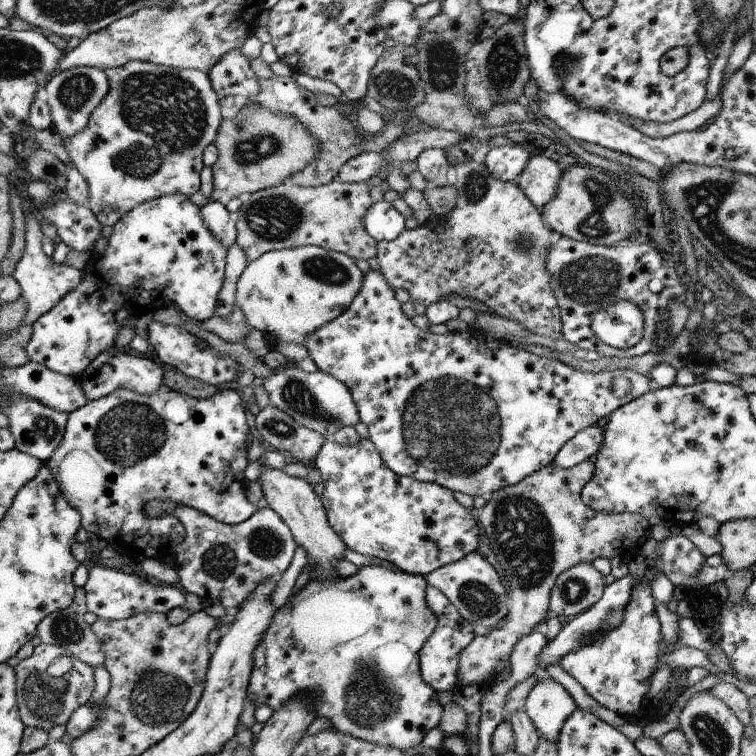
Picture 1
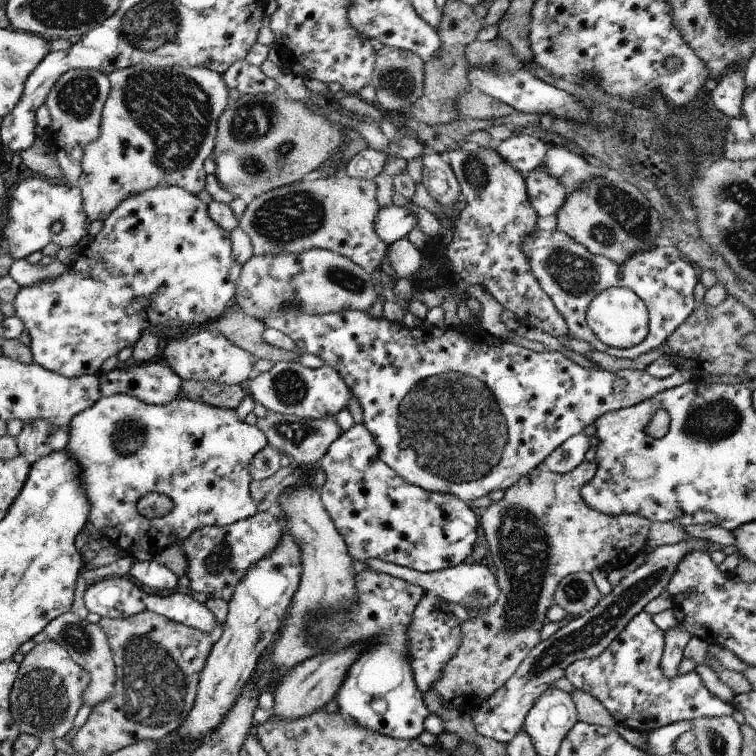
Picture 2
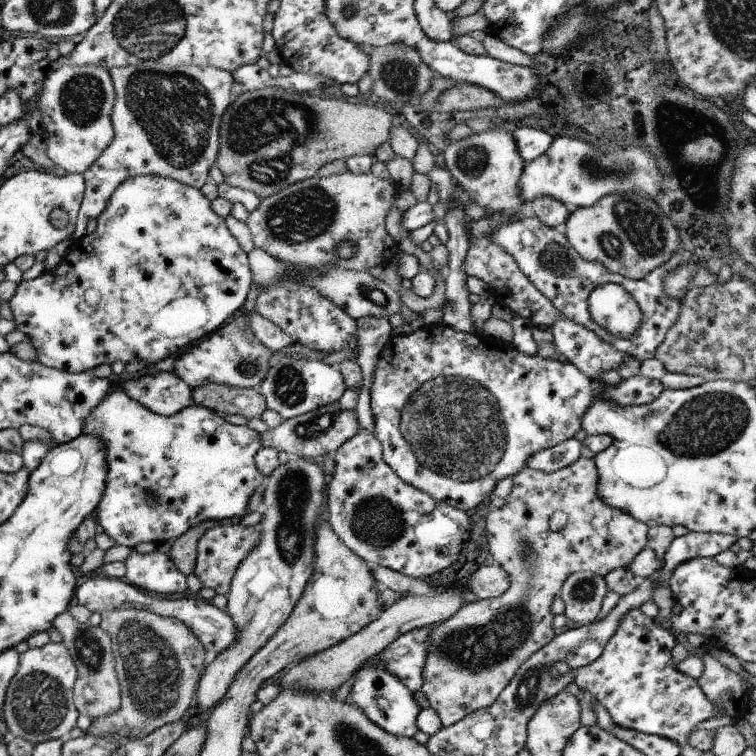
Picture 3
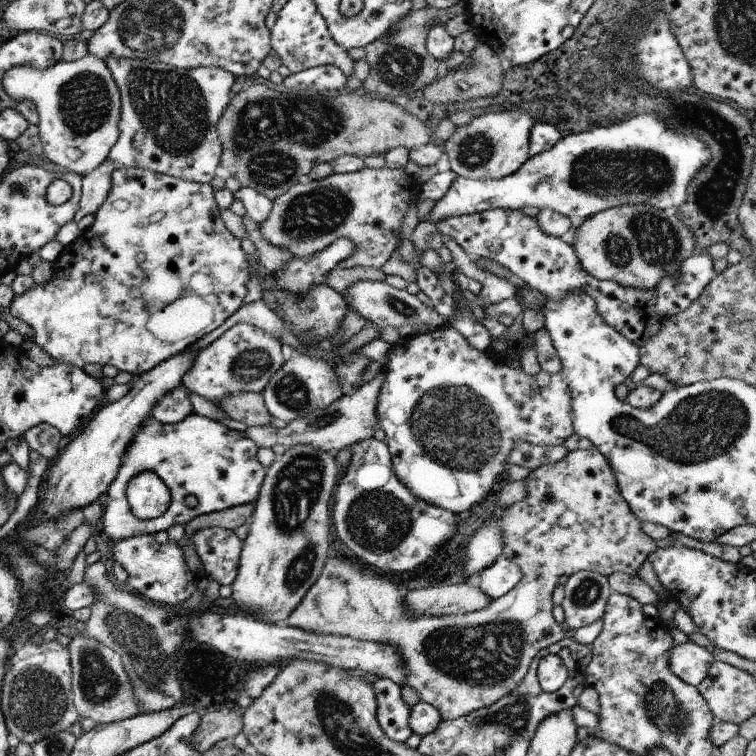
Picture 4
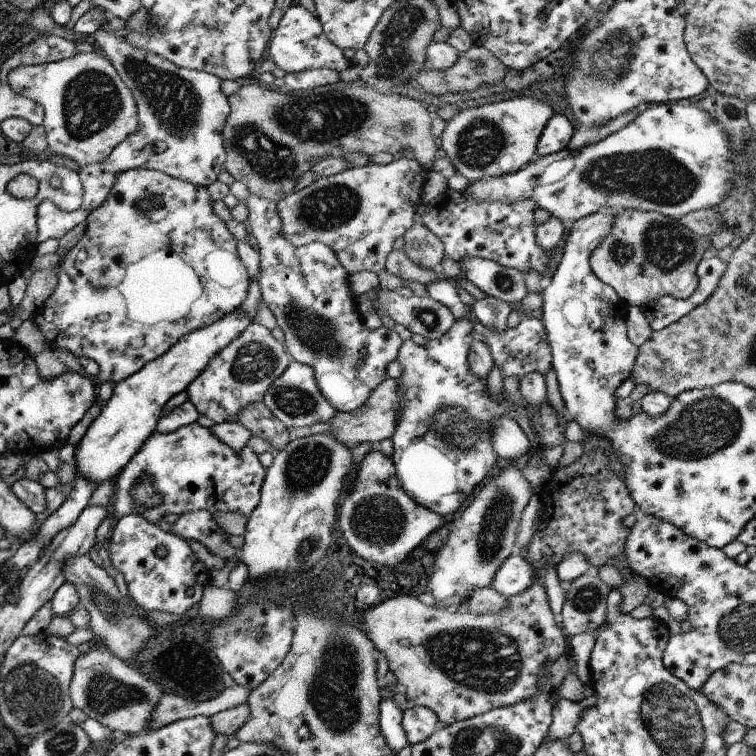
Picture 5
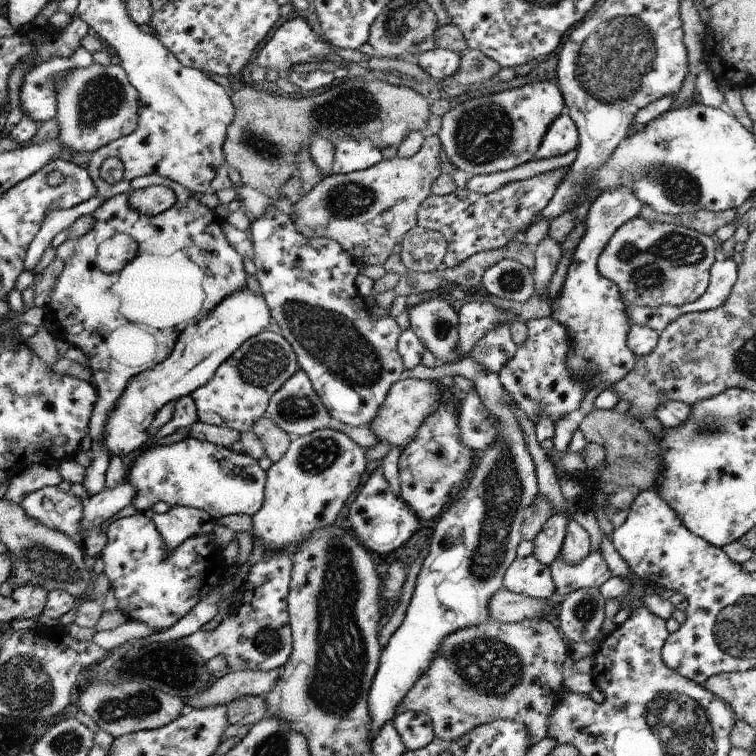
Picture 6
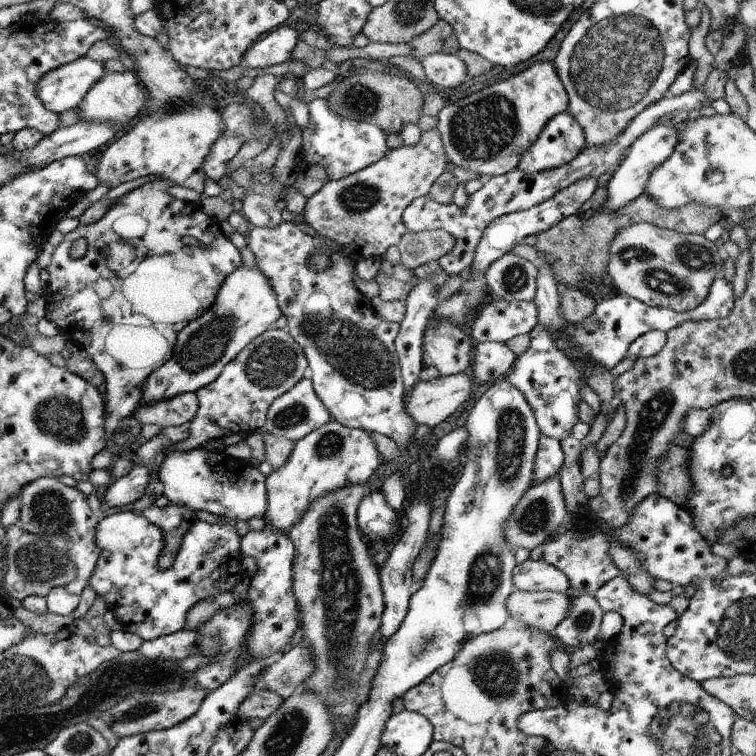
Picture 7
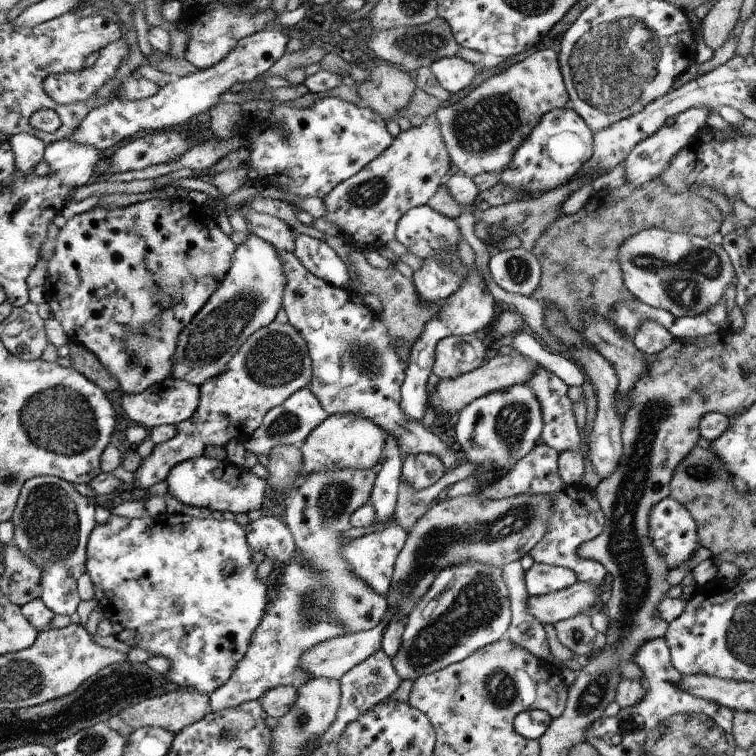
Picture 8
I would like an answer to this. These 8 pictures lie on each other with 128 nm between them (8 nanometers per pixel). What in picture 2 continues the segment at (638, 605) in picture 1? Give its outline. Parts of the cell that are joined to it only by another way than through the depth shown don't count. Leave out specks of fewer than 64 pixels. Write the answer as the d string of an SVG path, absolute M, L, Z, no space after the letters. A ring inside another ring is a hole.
M643 609L600 656L572 662L565 670L565 677L576 689L599 700L616 722L638 732L651 733L662 726L694 718L732 715L733 703L710 693L696 671L666 678L660 670L664 647L664 632L656 626L652 614Z

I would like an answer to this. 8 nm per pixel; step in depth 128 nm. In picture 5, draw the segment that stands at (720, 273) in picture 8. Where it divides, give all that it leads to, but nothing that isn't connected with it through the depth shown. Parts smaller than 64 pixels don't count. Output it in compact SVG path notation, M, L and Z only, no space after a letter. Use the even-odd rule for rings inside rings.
M626 209L614 216L610 234L596 246L589 259L592 272L598 280L611 286L625 307L645 308L666 294L678 299L690 298L699 284L698 264L711 251L709 240L685 227L679 218L668 218L660 212Z

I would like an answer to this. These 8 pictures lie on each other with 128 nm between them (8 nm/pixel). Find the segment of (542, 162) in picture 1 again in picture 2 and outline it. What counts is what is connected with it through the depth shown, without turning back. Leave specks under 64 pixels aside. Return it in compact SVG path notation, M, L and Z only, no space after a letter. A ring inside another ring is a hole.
M540 164L537 168L534 168L527 178L525 178L526 188L530 199L532 208L537 212L538 216L556 216L556 212L559 212L560 206L564 206L564 200L568 194L567 188L562 186L560 180L552 178L546 170L544 170L544 164Z

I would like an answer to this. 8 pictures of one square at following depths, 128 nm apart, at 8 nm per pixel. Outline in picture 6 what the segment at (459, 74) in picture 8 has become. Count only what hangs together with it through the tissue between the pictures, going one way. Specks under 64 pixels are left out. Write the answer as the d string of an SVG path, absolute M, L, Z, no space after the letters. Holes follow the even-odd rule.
M435 48L415 56L415 64L431 78L441 81L458 72L461 57L458 53Z

